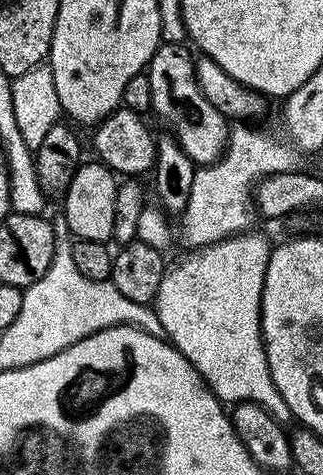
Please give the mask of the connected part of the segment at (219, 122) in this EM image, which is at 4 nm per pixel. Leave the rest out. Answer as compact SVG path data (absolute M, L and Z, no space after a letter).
M162 42L157 52L151 57L147 74L151 81L151 111L155 116L158 115L163 122L166 123L168 130L177 139L179 145L186 151L187 157L193 159L197 165L208 165L216 163L221 158L225 144L227 142L227 122L226 116L219 113L219 109L215 109L215 105L211 105L211 101L207 101L207 97L203 97L203 93L197 84L197 69L195 66L194 56L189 56L189 51L181 43Z

